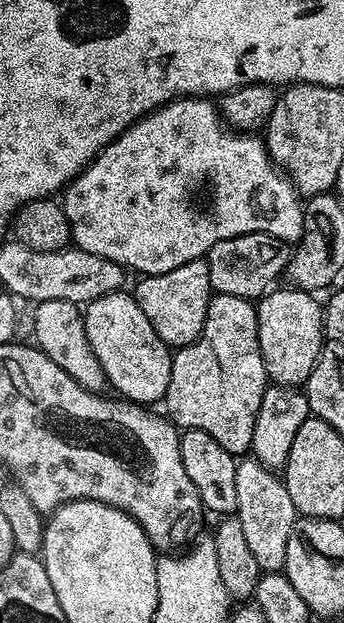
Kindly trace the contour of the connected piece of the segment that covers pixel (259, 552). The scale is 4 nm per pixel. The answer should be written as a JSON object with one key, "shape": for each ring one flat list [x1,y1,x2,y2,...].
{"shape":[[243,458,237,463,237,515,248,539,249,548,256,555,260,571,264,573,280,572,283,569,288,550,289,537,293,532,293,526,299,519,296,507,293,506,293,498,289,498,289,490,285,486,282,475,278,471,267,468,256,458]]}

